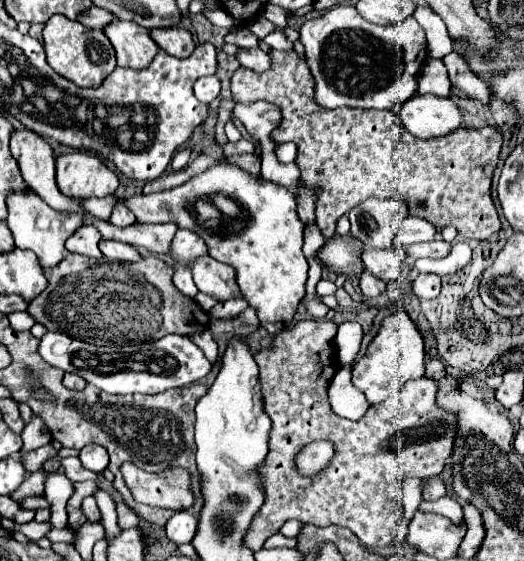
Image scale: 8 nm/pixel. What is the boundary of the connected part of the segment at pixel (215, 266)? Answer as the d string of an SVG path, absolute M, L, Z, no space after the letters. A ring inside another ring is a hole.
M209 255L196 259L190 266L190 272L198 290L218 298L220 302L240 294L236 286L236 270Z

